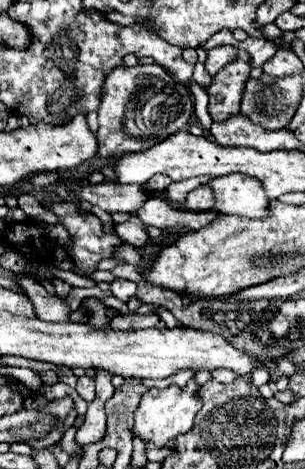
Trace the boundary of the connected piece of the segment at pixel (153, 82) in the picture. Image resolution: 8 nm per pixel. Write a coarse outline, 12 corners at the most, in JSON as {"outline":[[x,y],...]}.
{"outline":[[156,63],[116,67],[98,109],[104,159],[180,131],[194,99]]}

